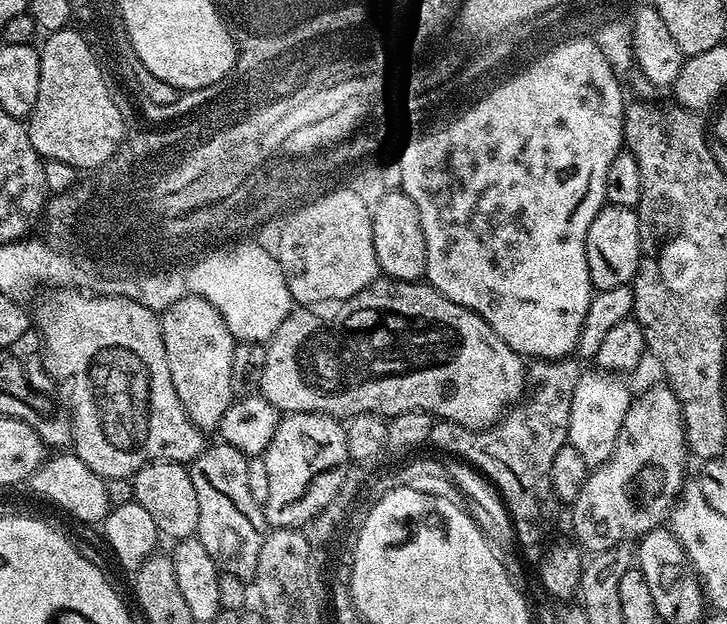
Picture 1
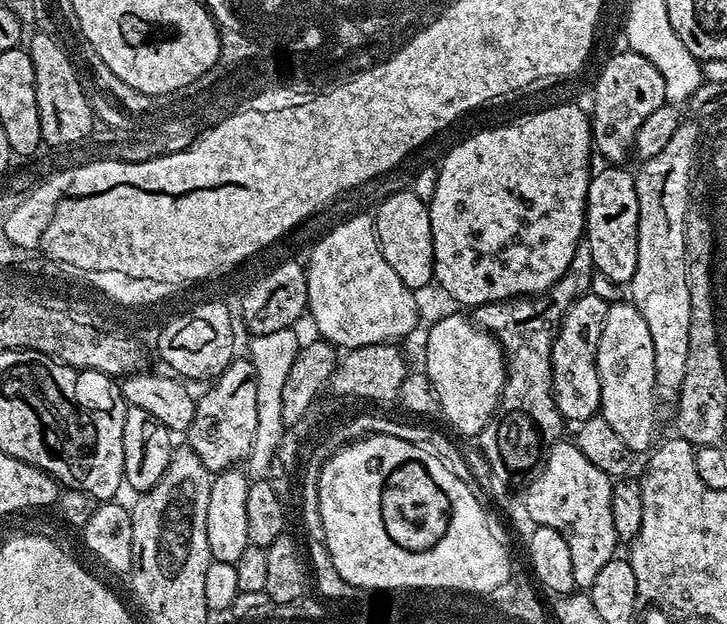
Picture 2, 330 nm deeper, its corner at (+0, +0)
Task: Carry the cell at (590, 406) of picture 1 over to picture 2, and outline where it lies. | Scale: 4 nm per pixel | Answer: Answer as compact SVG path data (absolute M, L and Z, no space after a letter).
M609 303L596 361L600 379L599 415L610 422L610 427L626 441L626 446L630 446L632 453L647 453L657 439L654 338L650 338L650 326L646 326L646 318L638 314L632 303Z

